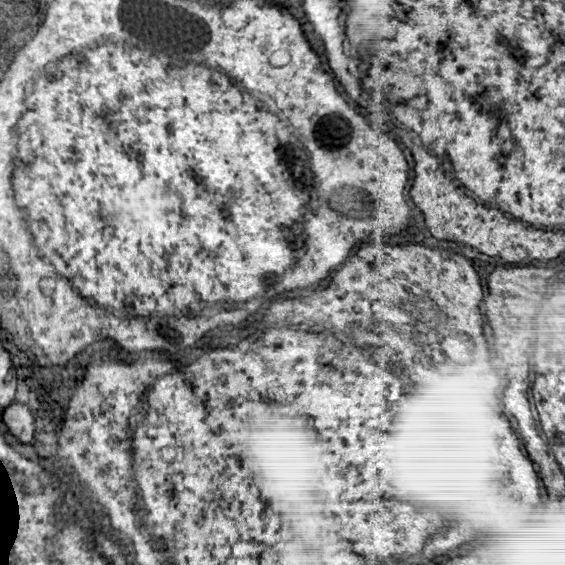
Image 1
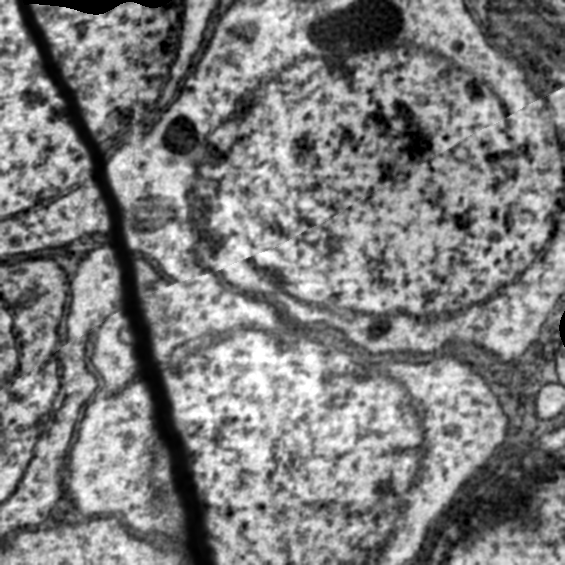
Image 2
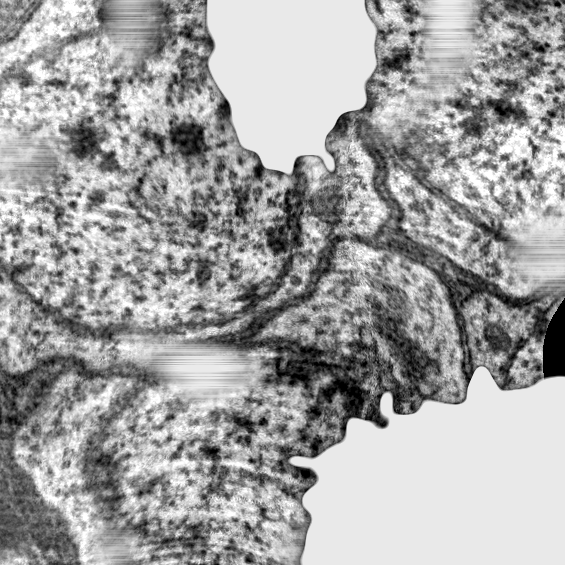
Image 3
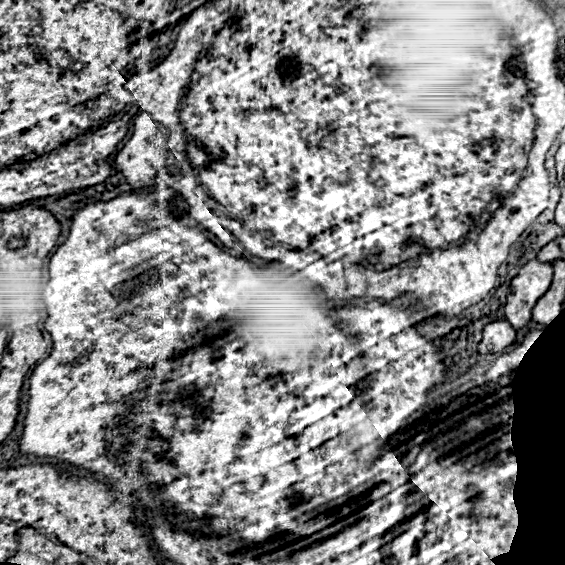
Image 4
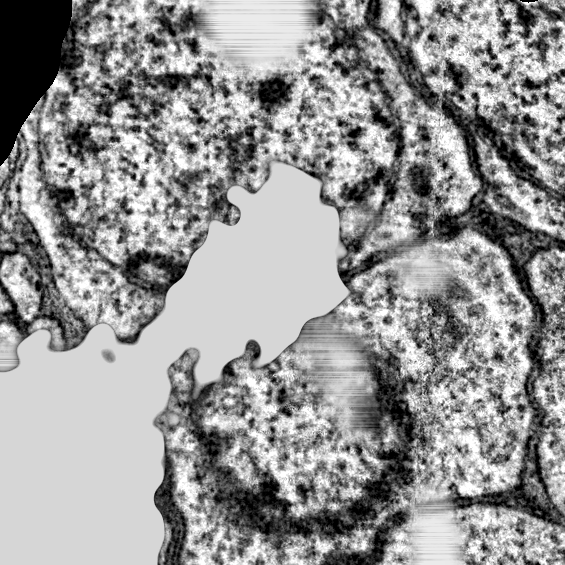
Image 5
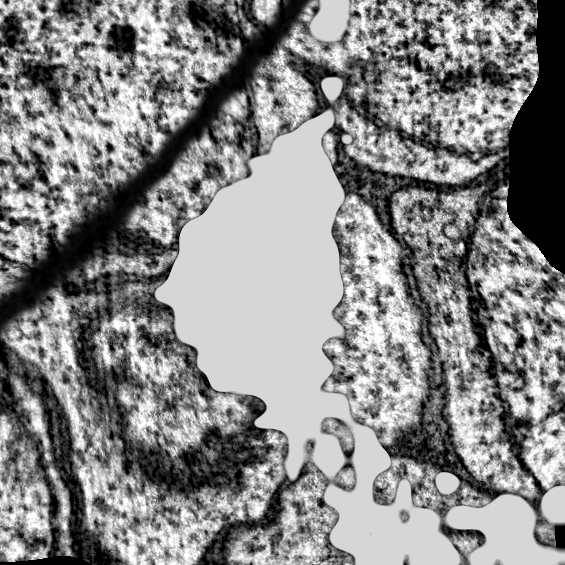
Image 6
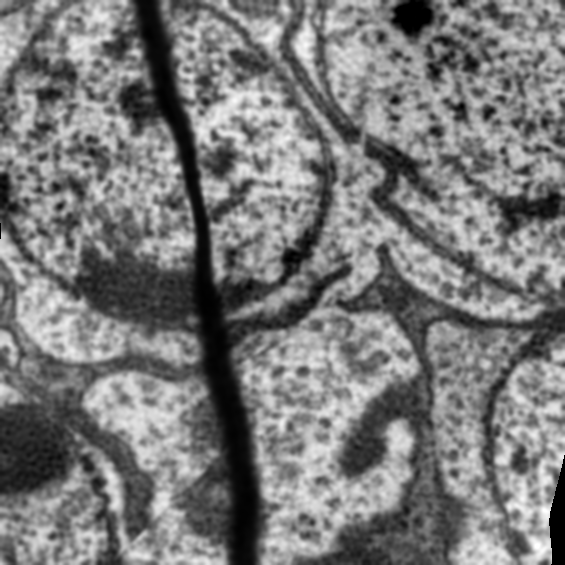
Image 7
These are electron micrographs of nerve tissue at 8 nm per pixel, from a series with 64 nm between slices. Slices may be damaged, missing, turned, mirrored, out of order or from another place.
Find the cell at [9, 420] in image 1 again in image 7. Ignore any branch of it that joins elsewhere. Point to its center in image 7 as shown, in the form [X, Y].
[0, 340]

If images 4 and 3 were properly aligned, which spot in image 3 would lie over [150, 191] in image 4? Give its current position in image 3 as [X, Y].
[359, 242]

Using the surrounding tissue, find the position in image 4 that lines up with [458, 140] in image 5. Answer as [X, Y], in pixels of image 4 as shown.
[143, 122]

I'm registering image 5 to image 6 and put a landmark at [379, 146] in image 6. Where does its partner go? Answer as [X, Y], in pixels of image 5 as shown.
[521, 201]

